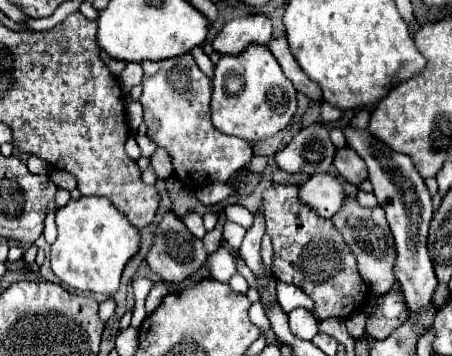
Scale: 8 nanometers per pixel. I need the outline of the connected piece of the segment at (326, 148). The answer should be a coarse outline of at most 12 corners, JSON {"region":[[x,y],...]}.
{"region":[[322,123],[300,129],[274,155],[288,173],[332,167],[336,147]]}

